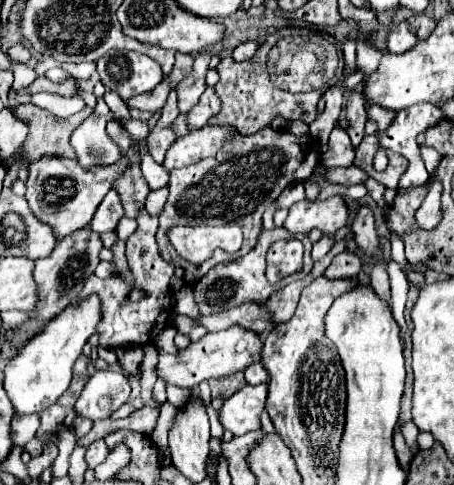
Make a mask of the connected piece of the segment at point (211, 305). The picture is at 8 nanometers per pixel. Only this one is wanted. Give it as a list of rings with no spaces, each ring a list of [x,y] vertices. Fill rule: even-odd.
[[[277,227],[273,231],[263,231],[259,235],[259,241],[257,245],[247,253],[243,255],[241,259],[237,261],[231,261],[231,263],[219,263],[215,265],[197,285],[195,285],[195,299],[199,303],[199,309],[201,309],[201,315],[211,315],[211,313],[221,313],[225,309],[231,309],[231,307],[237,307],[241,303],[247,303],[247,301],[259,301],[263,303],[265,299],[269,299],[275,291],[283,289],[285,283],[269,283],[265,279],[265,253],[267,249],[271,247],[271,243],[279,241],[279,239],[289,239],[291,233],[285,231],[285,227]]]

